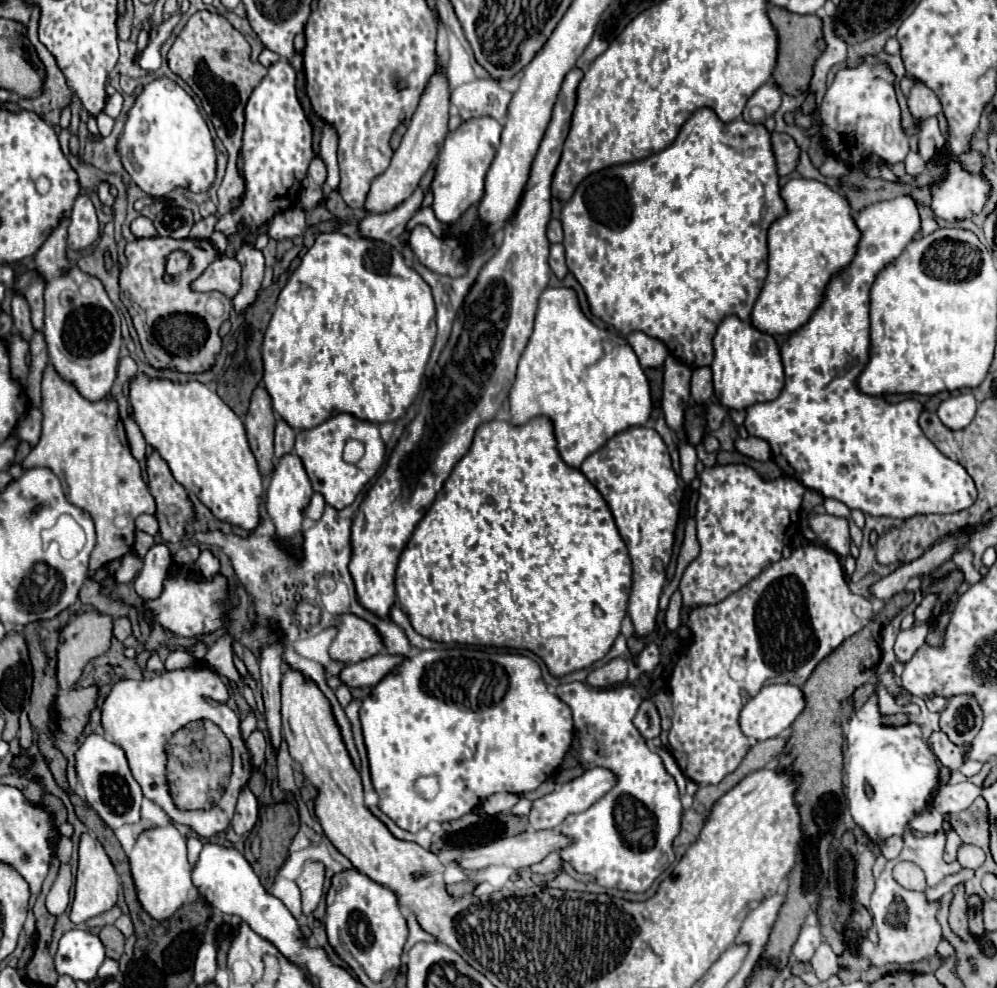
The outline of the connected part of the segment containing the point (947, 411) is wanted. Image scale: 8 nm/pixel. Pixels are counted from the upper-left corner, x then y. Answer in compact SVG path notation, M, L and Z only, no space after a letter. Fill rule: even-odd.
M960 393L960 395L950 397L940 403L938 417L948 429L954 429L954 431L964 429L974 419L976 407L978 407L978 403L972 393Z

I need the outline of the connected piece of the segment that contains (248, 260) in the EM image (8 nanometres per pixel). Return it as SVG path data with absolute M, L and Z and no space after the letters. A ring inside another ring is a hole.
M244 243L236 259L242 265L242 289L232 299L232 303L234 303L234 311L242 315L258 297L264 277L264 257L258 249L252 247L252 243Z

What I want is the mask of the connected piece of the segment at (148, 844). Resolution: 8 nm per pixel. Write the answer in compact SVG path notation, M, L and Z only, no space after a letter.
M172 823L142 831L128 859L138 899L154 919L164 921L194 900L196 889L191 879L191 865L186 857L186 839Z

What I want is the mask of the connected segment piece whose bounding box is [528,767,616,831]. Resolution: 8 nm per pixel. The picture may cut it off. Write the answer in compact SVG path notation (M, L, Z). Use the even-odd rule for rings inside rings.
M604 767L586 769L584 775L580 775L578 779L574 779L574 781L570 781L570 783L564 783L564 785L558 785L556 791L552 791L550 795L534 801L534 803L532 803L532 811L530 811L530 815L528 815L530 825L532 825L536 831L540 831L540 829L556 829L568 815L586 811L586 809L588 809L590 805L594 805L602 795L606 795L614 785L616 785L616 775L614 775L610 769L604 769Z

